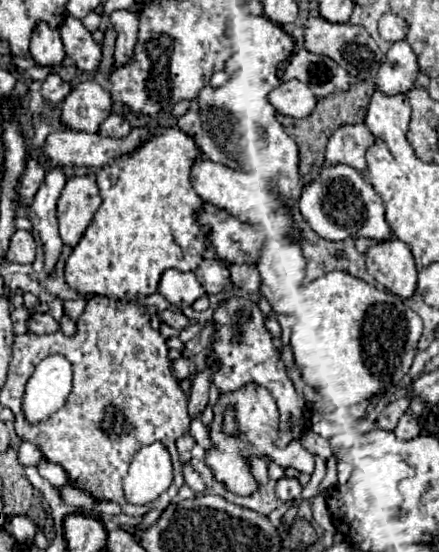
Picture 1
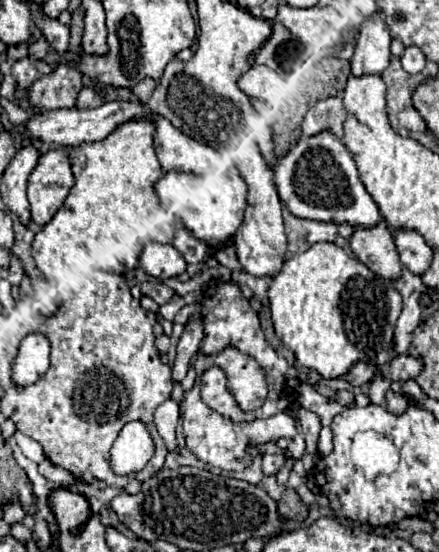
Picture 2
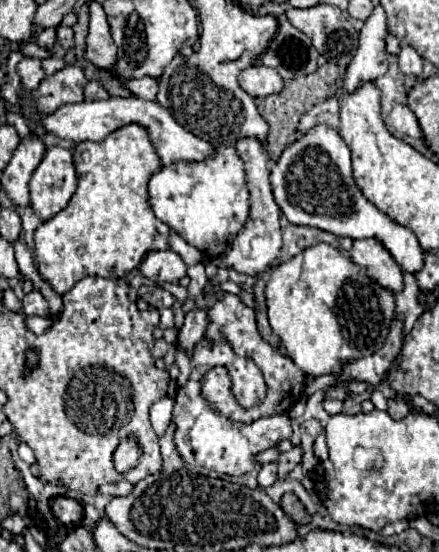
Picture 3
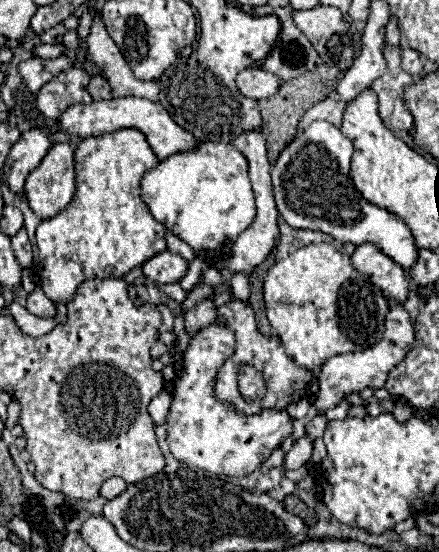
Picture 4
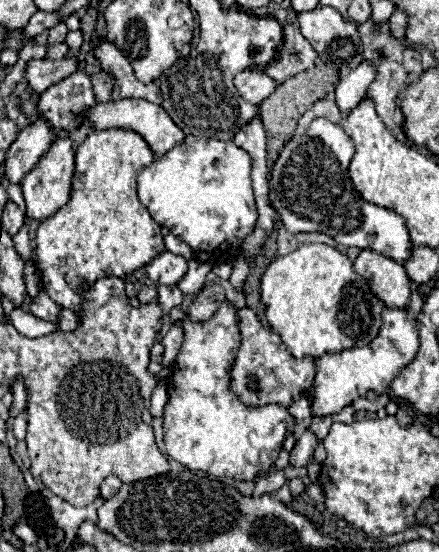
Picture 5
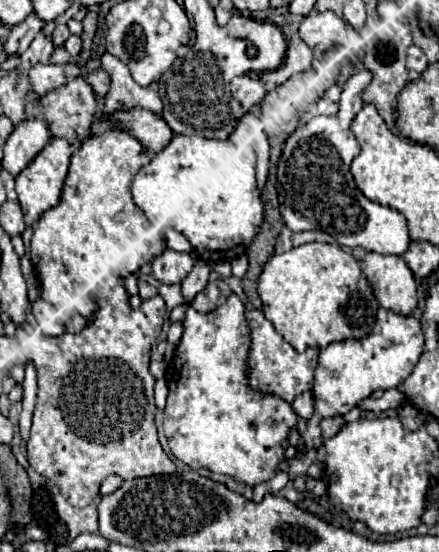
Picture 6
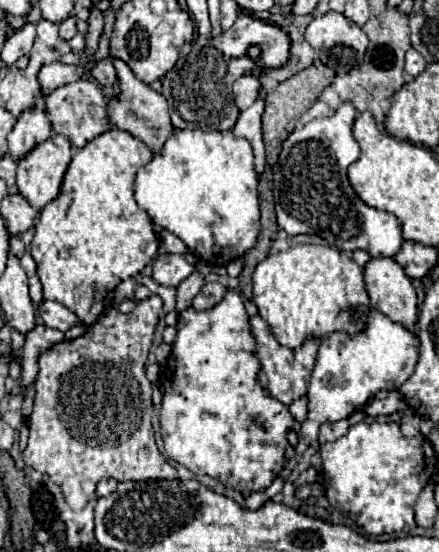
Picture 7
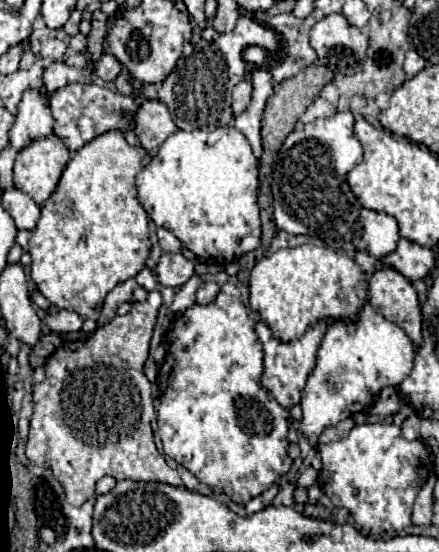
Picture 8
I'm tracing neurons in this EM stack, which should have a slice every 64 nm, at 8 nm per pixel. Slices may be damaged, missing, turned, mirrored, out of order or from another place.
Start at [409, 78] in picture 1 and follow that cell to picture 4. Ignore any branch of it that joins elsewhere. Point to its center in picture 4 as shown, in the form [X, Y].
[371, 64]

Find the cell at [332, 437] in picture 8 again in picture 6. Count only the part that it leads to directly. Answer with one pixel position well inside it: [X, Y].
[329, 427]

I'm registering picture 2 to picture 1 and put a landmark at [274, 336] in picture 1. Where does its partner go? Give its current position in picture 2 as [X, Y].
[255, 305]

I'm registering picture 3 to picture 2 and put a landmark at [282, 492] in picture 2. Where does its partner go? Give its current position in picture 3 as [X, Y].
[279, 495]

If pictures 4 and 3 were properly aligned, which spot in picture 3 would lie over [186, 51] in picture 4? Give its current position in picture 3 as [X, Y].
[186, 51]

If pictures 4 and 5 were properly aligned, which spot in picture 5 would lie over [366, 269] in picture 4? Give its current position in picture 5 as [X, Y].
[366, 269]

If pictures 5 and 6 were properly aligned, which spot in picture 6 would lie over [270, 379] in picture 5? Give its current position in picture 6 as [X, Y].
[273, 377]

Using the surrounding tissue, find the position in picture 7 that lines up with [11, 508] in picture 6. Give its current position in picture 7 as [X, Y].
[8, 510]

